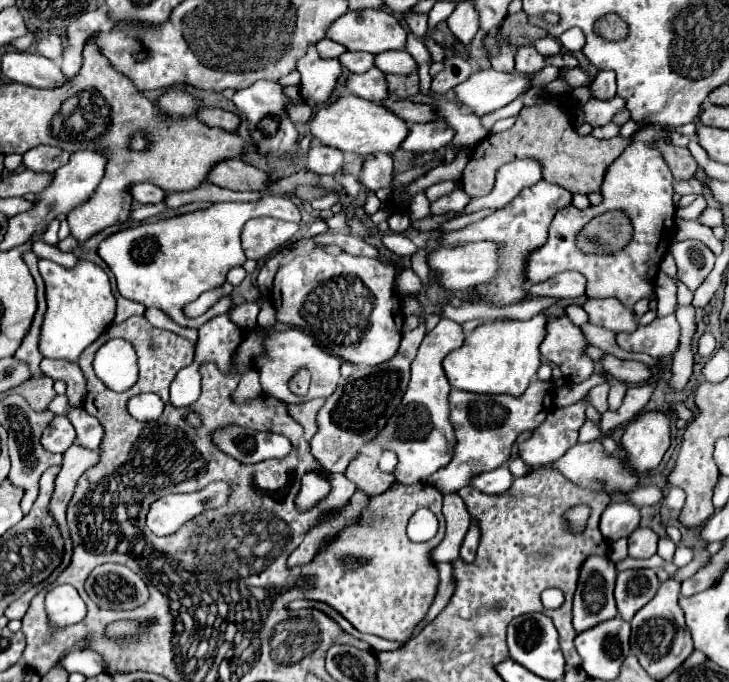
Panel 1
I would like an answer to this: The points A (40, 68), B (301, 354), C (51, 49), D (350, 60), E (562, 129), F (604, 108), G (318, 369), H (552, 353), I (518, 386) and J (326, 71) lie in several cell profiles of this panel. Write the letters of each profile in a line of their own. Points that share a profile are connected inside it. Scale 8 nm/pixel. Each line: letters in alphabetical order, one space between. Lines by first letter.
A
B G
C
D
E
F
H
I
J

